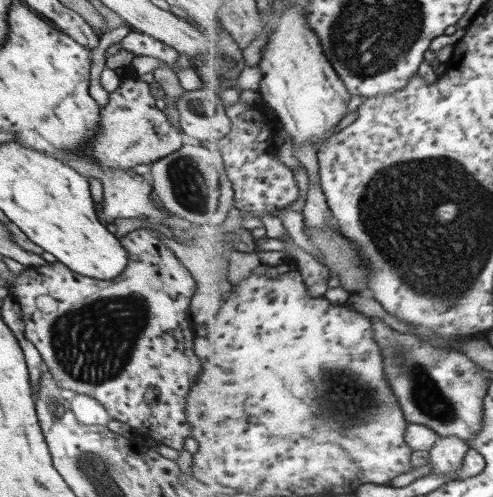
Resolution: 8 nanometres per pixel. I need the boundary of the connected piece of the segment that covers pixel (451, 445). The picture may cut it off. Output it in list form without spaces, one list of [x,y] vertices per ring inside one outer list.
[[[439,437],[434,447],[430,450],[431,473],[443,475],[447,480],[459,479],[456,476],[462,470],[469,449],[466,442],[459,437]]]

